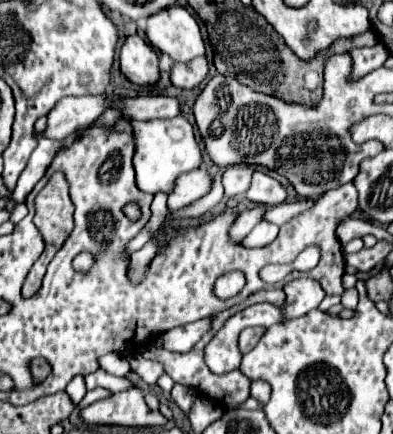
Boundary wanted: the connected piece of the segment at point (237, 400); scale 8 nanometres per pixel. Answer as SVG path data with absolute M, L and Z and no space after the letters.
M262 290L262 292L252 294L250 298L246 298L244 302L240 302L240 304L236 304L236 306L232 306L232 308L226 308L226 310L222 310L222 312L212 314L210 330L208 330L208 332L198 340L198 344L196 344L192 350L188 350L188 352L184 352L184 354L170 352L170 350L166 350L166 348L148 346L142 350L141 355L144 356L144 358L148 358L148 360L160 362L160 364L164 366L164 372L166 372L174 382L178 382L178 384L184 384L184 386L188 386L188 388L198 390L200 394L210 396L212 400L220 402L222 406L238 406L238 404L242 404L242 402L250 396L250 380L248 380L240 370L234 370L234 372L230 372L230 374L226 374L226 376L216 376L216 374L212 374L212 372L206 368L206 364L204 364L204 346L210 342L210 338L212 338L214 330L218 330L218 328L226 322L226 318L228 318L228 316L236 314L238 310L246 308L246 306L248 306L248 304L252 304L252 302L272 302L272 304L282 304L282 302L284 302L284 290Z

